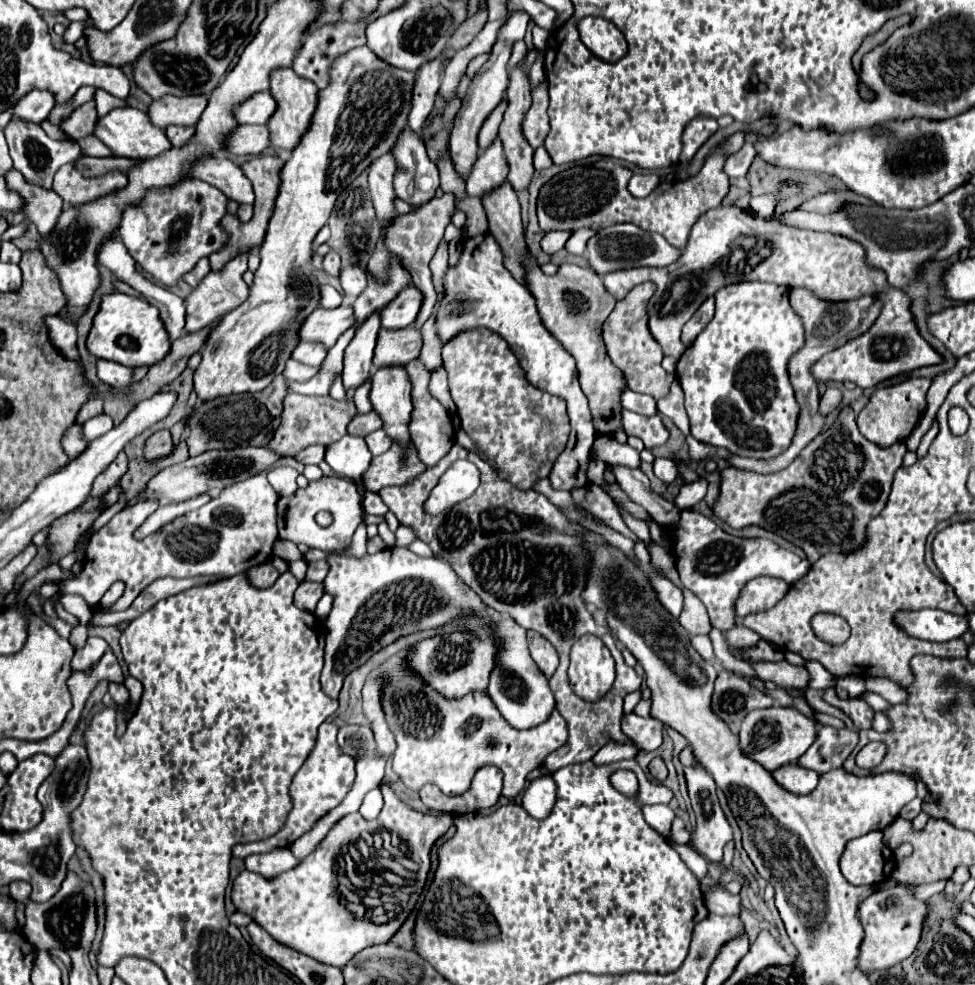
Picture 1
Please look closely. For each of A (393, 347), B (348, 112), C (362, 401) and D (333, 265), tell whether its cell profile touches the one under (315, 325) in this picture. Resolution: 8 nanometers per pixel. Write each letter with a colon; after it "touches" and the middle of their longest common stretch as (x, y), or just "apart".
A: apart
B: touches (301, 323)
C: apart
D: apart

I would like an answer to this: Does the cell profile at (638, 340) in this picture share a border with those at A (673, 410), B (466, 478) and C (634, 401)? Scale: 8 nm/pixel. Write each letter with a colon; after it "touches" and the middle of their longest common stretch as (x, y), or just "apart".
A: touches (668, 392)
B: apart
C: touches (642, 393)

